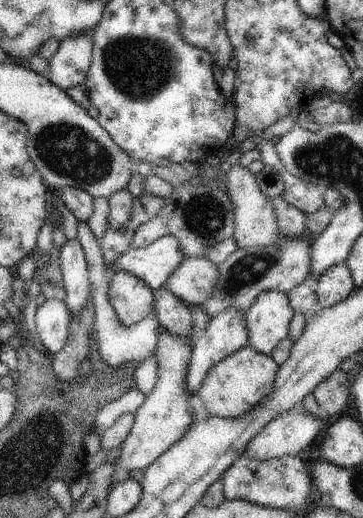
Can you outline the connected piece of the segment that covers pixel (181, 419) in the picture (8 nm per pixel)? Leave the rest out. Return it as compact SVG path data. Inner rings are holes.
M167 329L160 332L158 345L154 352L158 361L157 382L154 389L145 397L143 404L136 410L131 432L117 451L119 458L117 458L117 464L113 464L116 473L110 490L115 484L129 478L131 470L146 469L153 464L159 456L184 437L195 421L191 407L192 394L188 391L186 383L193 349L191 335L188 337L174 335Z

